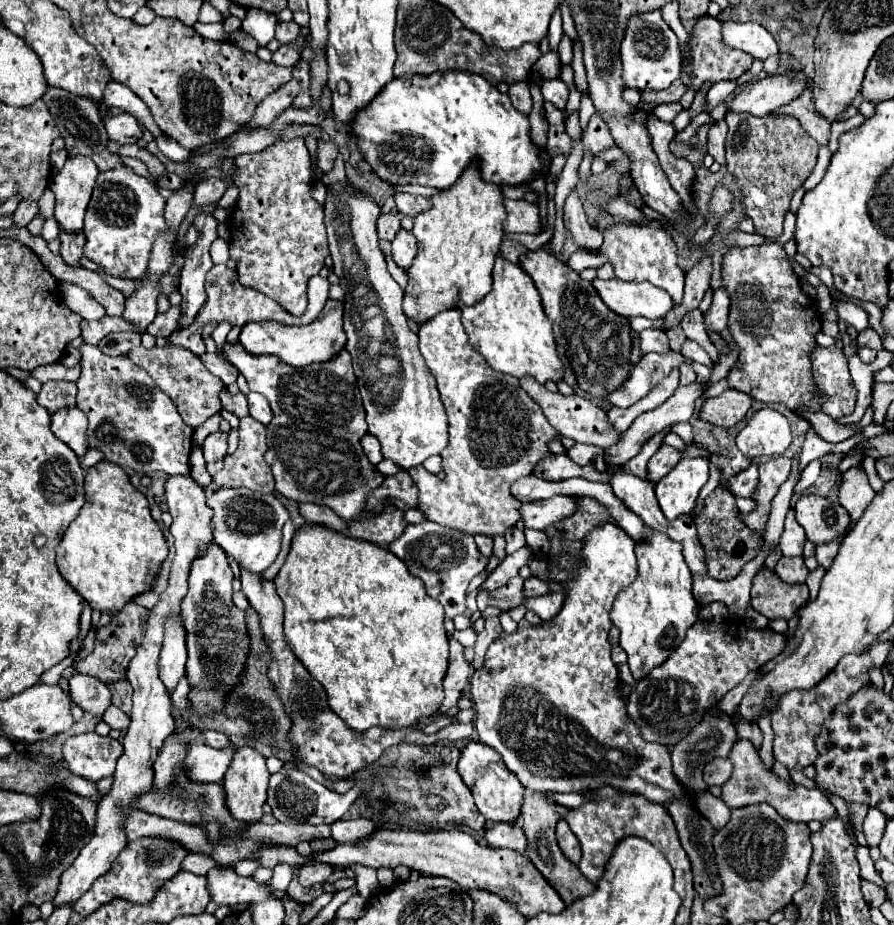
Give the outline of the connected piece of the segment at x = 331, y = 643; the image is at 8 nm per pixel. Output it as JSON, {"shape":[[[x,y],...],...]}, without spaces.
{"shape":[[[305,525],[301,527],[293,541],[291,541],[291,551],[281,567],[281,571],[275,577],[277,593],[285,603],[285,637],[291,647],[291,651],[299,657],[299,661],[307,667],[313,679],[317,679],[325,693],[327,693],[327,703],[331,711],[335,711],[351,729],[369,729],[369,727],[383,727],[383,729],[403,729],[403,727],[413,727],[417,725],[419,719],[431,717],[443,701],[443,677],[447,673],[447,657],[449,657],[449,647],[447,647],[447,633],[443,627],[443,605],[439,605],[435,599],[431,599],[419,579],[415,579],[405,563],[391,555],[389,551],[381,549],[379,545],[373,545],[369,541],[357,541],[349,539],[337,531],[331,531],[323,525]]]}

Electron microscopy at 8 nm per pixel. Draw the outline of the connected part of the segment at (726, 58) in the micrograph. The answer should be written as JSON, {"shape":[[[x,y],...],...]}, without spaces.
{"shape":[[[703,15],[697,19],[693,35],[691,35],[691,69],[695,73],[693,85],[699,89],[703,83],[717,83],[723,79],[739,79],[745,71],[751,69],[753,57],[743,51],[731,51],[729,47],[723,47],[723,41],[719,39],[719,19],[713,19],[709,15]]]}

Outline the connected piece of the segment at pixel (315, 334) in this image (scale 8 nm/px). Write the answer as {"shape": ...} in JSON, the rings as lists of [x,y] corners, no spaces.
{"shape":[[[329,299],[321,311],[321,315],[309,325],[283,325],[277,321],[255,323],[249,321],[239,341],[253,355],[277,355],[291,367],[307,367],[311,363],[323,363],[333,359],[345,347],[345,331],[343,331],[343,303]]]}

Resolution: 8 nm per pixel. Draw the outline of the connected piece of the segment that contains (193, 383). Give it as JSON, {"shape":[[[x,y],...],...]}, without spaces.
{"shape":[[[163,345],[163,347],[153,347],[153,349],[145,349],[145,347],[133,347],[127,357],[137,363],[139,367],[143,367],[153,379],[155,383],[161,387],[161,391],[165,391],[177,405],[179,415],[183,417],[183,421],[189,427],[199,427],[205,419],[209,419],[211,415],[221,411],[221,403],[219,403],[219,391],[223,389],[223,383],[219,383],[219,377],[215,377],[197,355],[193,355],[191,351],[177,347],[177,345]]]}

